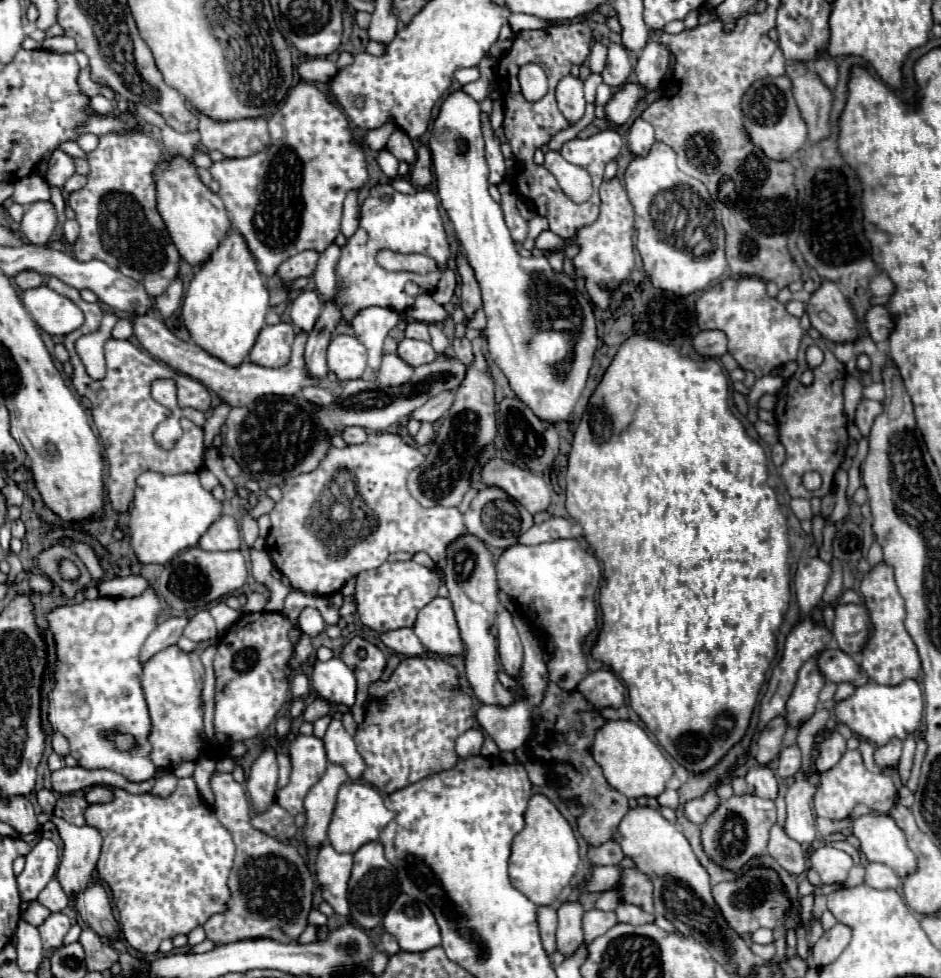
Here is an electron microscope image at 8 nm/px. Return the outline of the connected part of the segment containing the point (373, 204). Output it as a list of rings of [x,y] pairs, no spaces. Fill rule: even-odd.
[[[375,185],[369,197],[363,201],[361,219],[357,233],[341,249],[341,259],[337,263],[337,287],[339,301],[351,311],[357,313],[363,307],[389,307],[393,311],[403,311],[413,303],[413,297],[405,293],[405,283],[413,281],[419,285],[419,293],[431,293],[441,277],[449,259],[447,233],[439,215],[439,201],[431,189],[419,189],[415,195],[403,195],[391,185]],[[383,249],[395,253],[423,253],[433,257],[439,263],[439,271],[417,275],[411,271],[387,271],[377,265],[375,255]]]

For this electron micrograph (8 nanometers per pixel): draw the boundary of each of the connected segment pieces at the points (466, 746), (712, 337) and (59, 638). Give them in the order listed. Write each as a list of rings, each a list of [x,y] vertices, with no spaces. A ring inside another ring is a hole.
[[[469,729],[467,733],[463,733],[463,735],[457,739],[457,755],[459,755],[461,759],[479,755],[483,741],[485,741],[485,737],[483,737],[483,733],[481,733],[479,729]]]
[[[717,329],[699,331],[693,339],[693,345],[701,355],[707,355],[707,357],[721,357],[727,353],[727,337],[723,331],[717,331]]]
[[[147,587],[141,595],[129,597],[129,599],[111,599],[111,597],[99,597],[99,599],[85,599],[83,603],[67,603],[61,607],[55,607],[47,613],[49,631],[55,641],[55,687],[47,695],[49,699],[49,713],[47,719],[59,733],[65,735],[69,741],[69,753],[77,759],[77,765],[83,769],[111,769],[115,773],[121,773],[127,781],[147,781],[155,775],[155,767],[151,765],[151,759],[147,757],[149,745],[149,733],[151,733],[151,717],[147,709],[147,701],[141,687],[141,673],[143,673],[143,661],[139,659],[141,647],[149,633],[157,625],[157,617],[161,613],[161,601],[153,587]],[[107,729],[123,729],[125,733],[135,733],[139,737],[139,753],[119,753],[117,749],[111,749],[109,741],[103,741],[101,731]]]

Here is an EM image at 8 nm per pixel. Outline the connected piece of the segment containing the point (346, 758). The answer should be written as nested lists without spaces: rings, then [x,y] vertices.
[[[331,719],[327,733],[323,737],[325,743],[325,751],[327,751],[327,759],[331,763],[339,763],[347,769],[347,775],[355,781],[361,779],[363,775],[363,759],[359,757],[357,749],[355,749],[355,741],[353,737],[345,731],[343,723],[339,719]]]

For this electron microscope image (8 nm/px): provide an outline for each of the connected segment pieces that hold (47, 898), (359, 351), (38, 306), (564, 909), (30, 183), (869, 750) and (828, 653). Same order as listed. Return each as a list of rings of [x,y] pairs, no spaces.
[[[55,879],[49,881],[49,885],[39,893],[37,903],[41,903],[43,907],[55,911],[63,911],[67,907],[67,895],[63,893],[63,889],[59,889],[59,883]]]
[[[337,335],[327,349],[327,365],[341,379],[359,379],[367,367],[367,349],[355,335]]]
[[[45,285],[25,291],[21,301],[35,323],[49,335],[67,335],[83,325],[83,313],[79,313],[79,307]]]
[[[563,901],[557,907],[557,915],[559,915],[559,929],[557,929],[557,949],[569,957],[571,953],[575,953],[575,949],[581,945],[583,941],[583,929],[581,929],[581,921],[583,921],[583,905],[579,901]]]
[[[39,175],[23,177],[15,183],[15,193],[11,195],[11,199],[21,205],[31,205],[35,201],[49,201],[51,199],[49,185]]]
[[[861,741],[861,745],[859,745],[859,751],[861,751],[861,755],[863,755],[863,761],[865,761],[865,767],[867,767],[869,771],[881,771],[881,767],[877,767],[877,765],[873,763],[873,753],[875,753],[875,745],[873,745],[873,743]]]
[[[825,649],[819,655],[819,669],[825,675],[827,681],[833,683],[851,683],[855,687],[861,687],[869,681],[869,677],[859,669],[855,659],[841,649]]]

